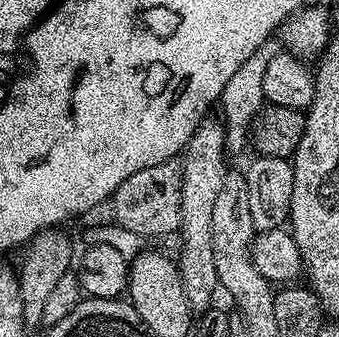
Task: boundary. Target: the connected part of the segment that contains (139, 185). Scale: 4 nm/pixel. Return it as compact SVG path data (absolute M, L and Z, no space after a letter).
M172 160L133 172L109 199L115 213L114 225L139 233L146 240L159 238L162 234L174 235L181 220L182 166L182 161Z

